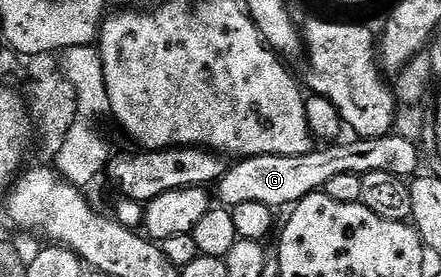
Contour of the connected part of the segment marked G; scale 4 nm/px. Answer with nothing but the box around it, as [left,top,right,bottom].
[217,133,420,209]

